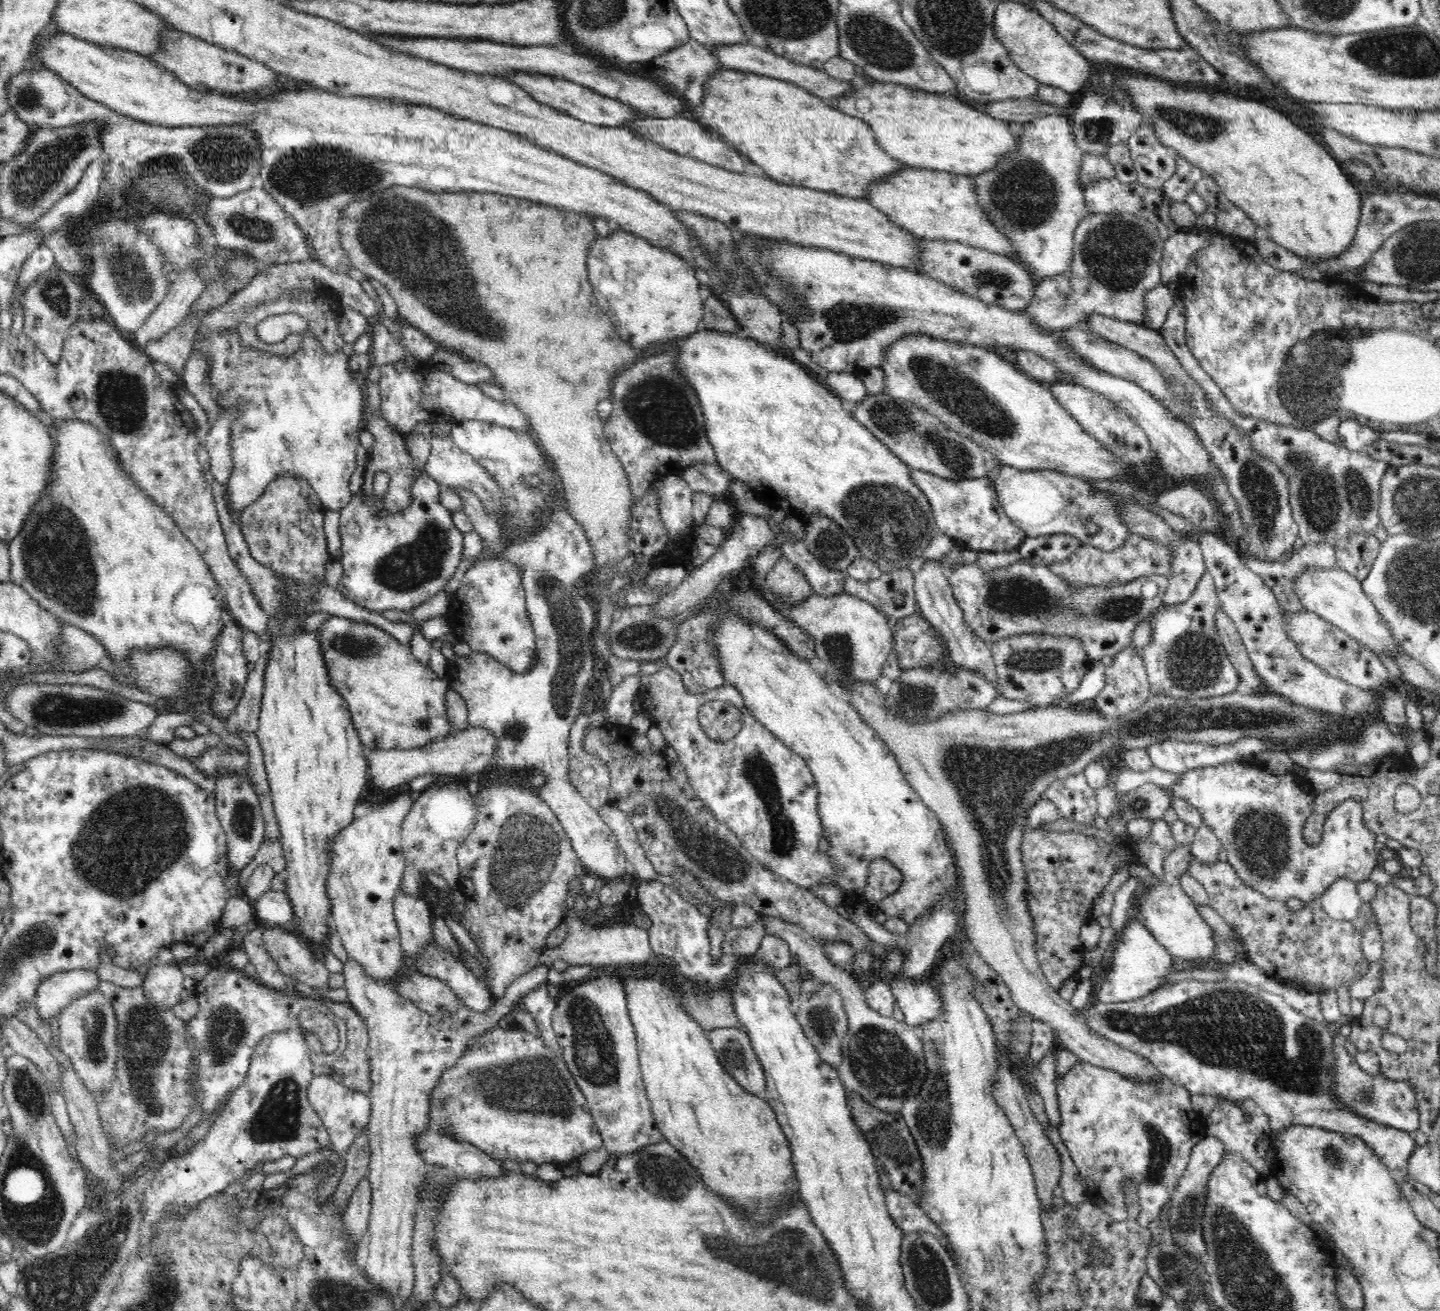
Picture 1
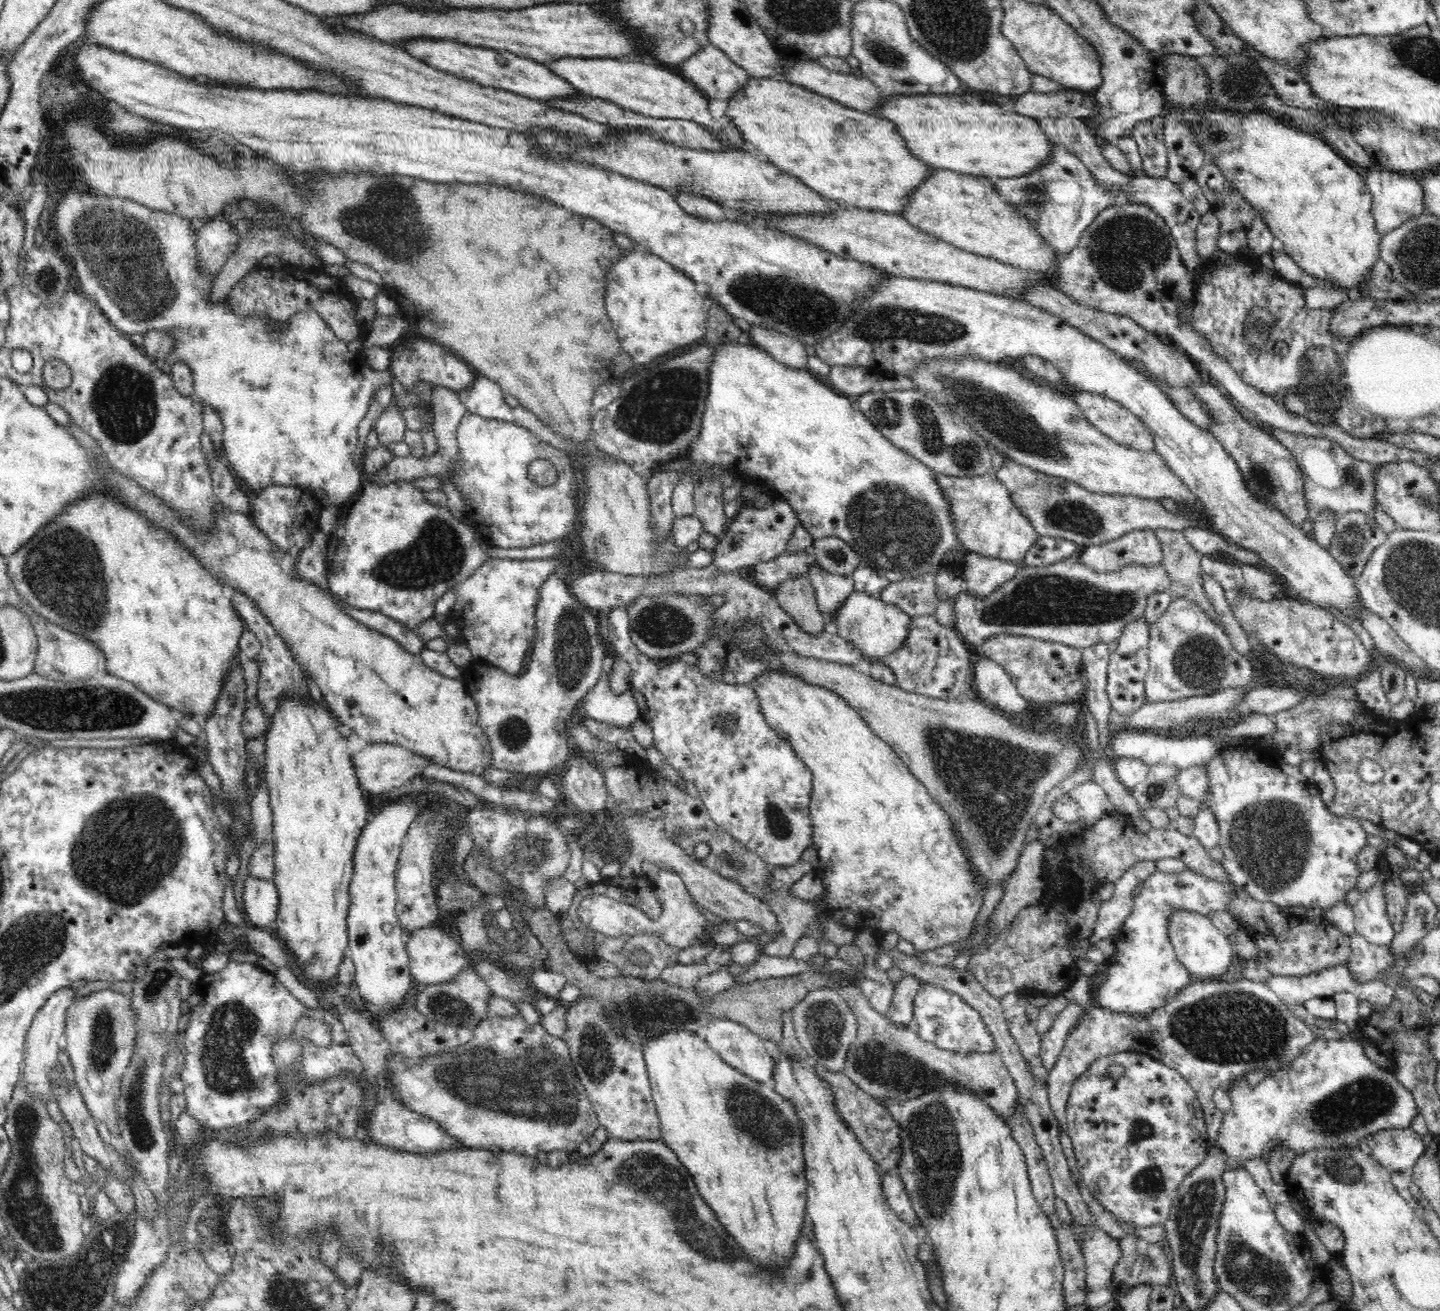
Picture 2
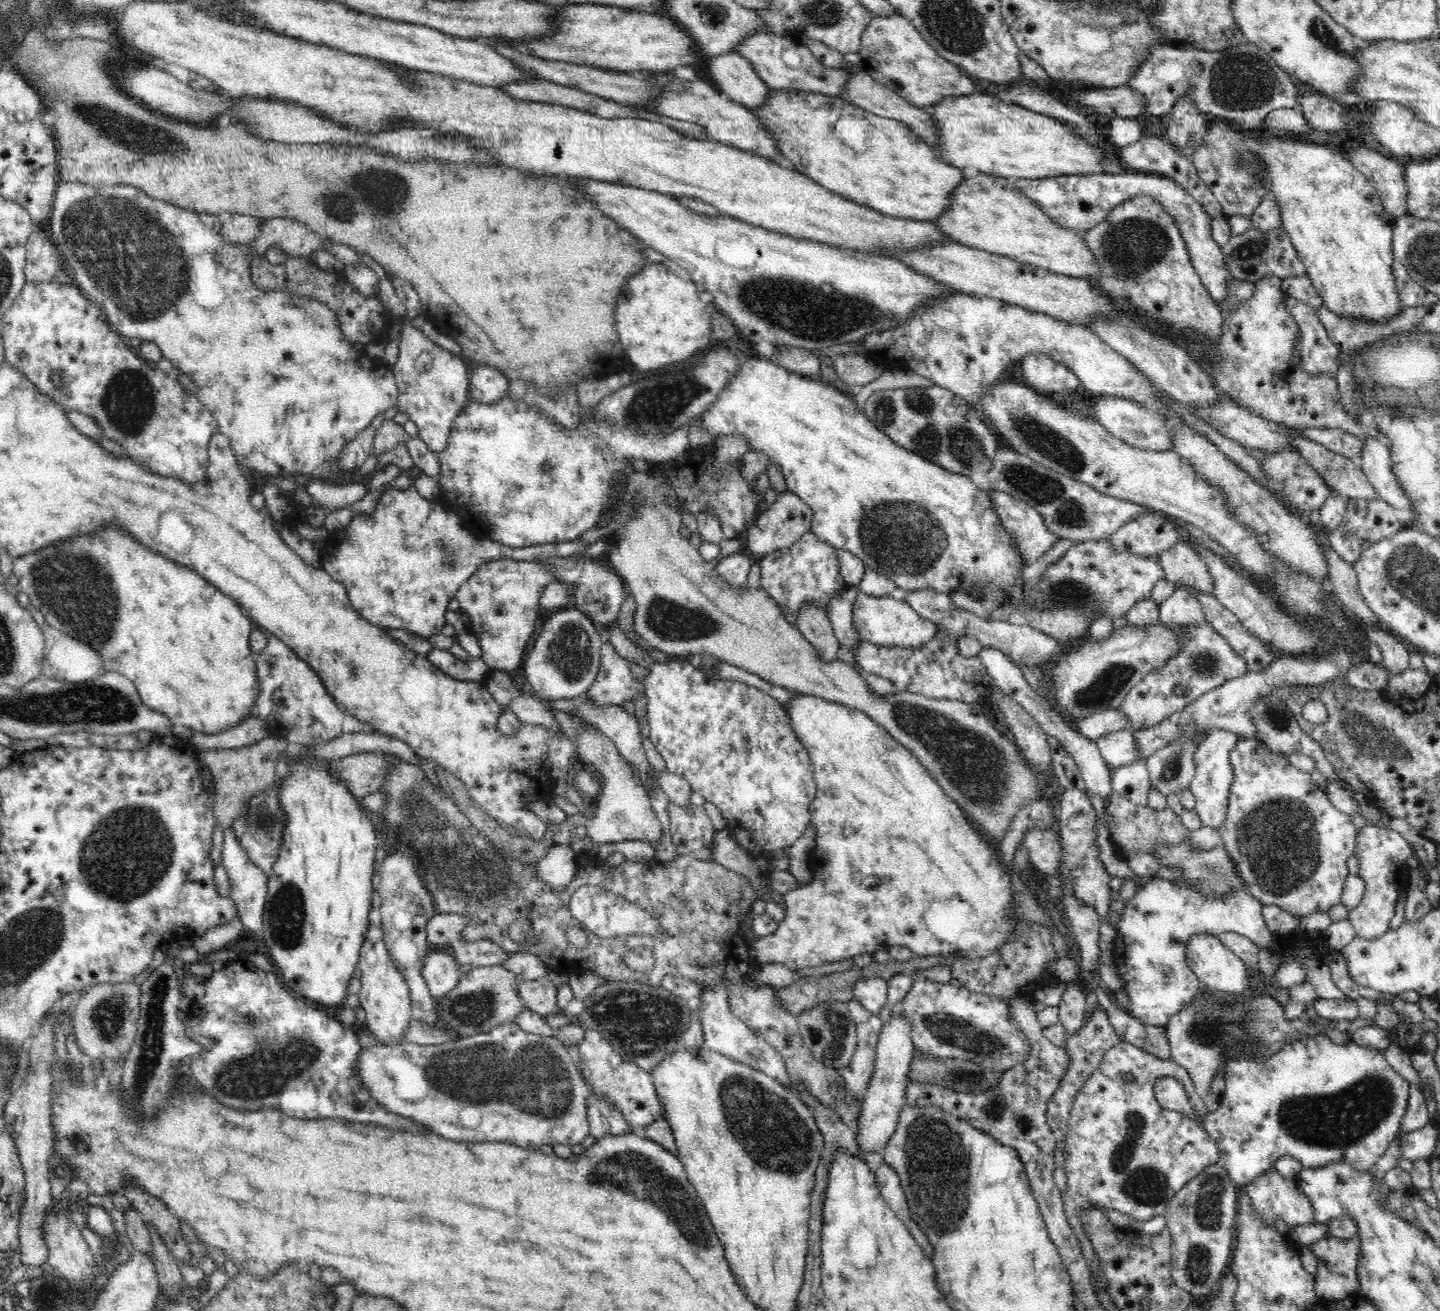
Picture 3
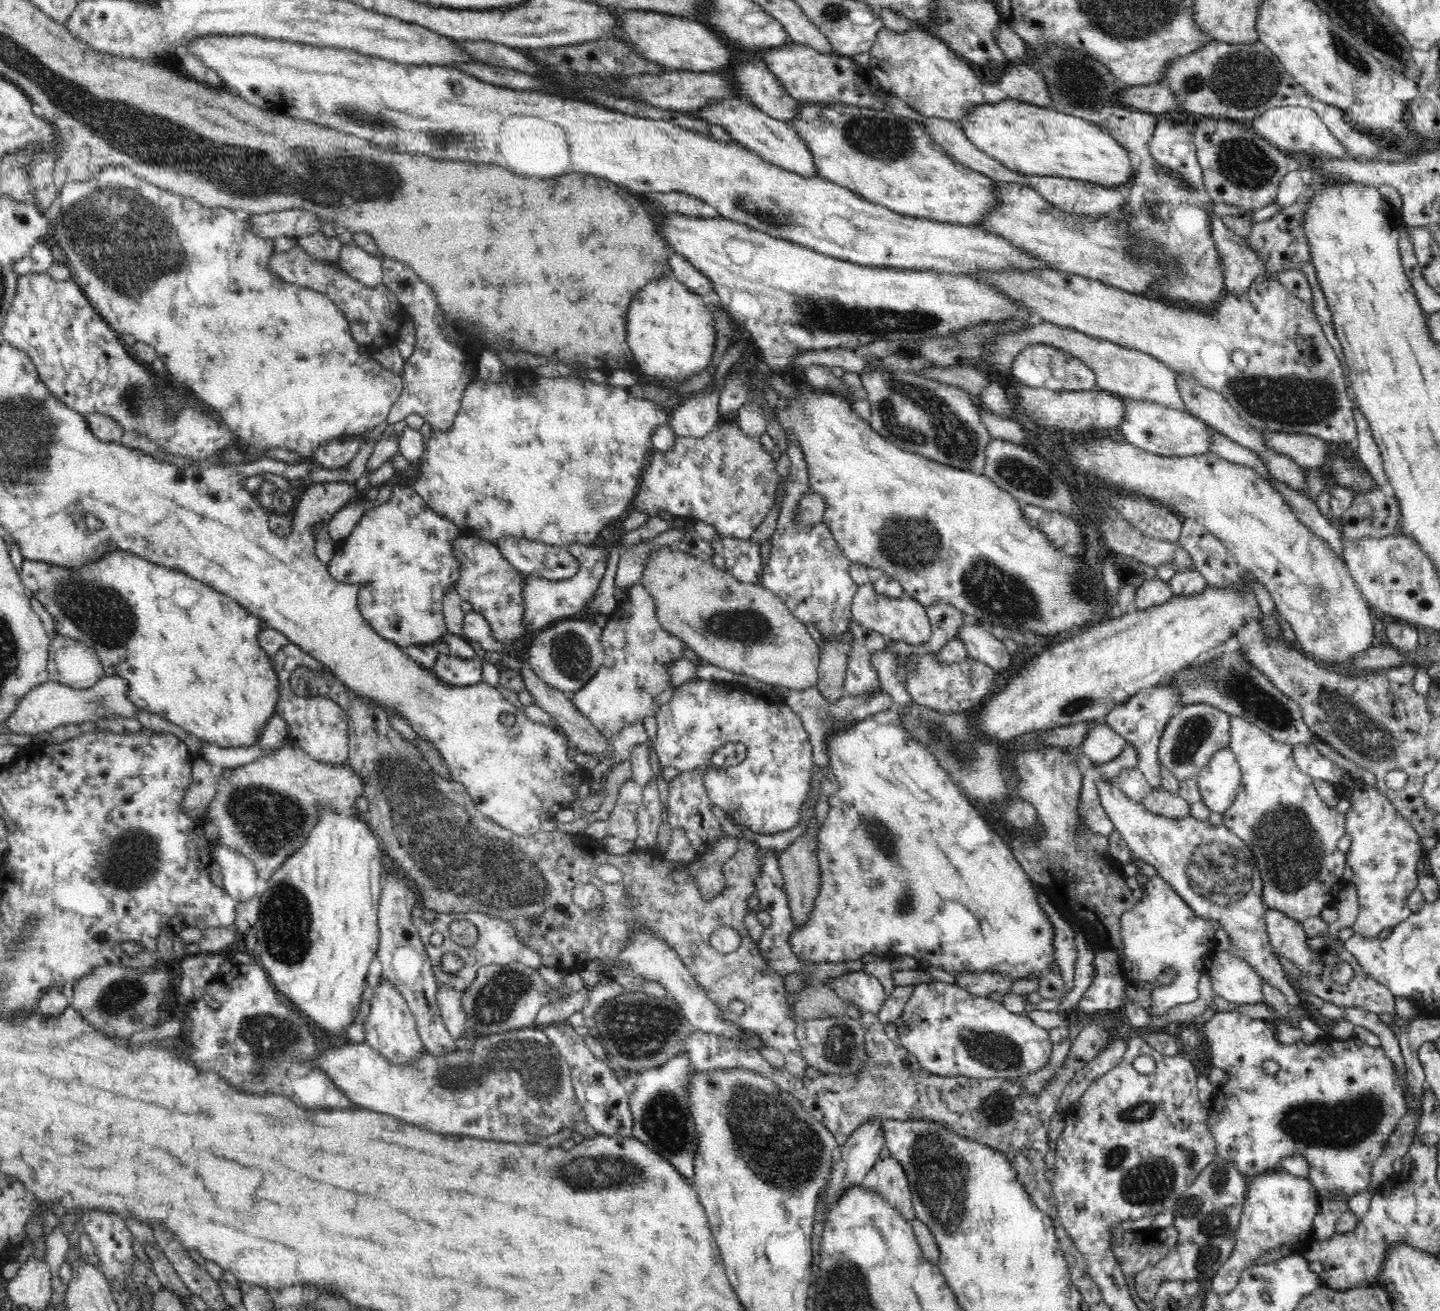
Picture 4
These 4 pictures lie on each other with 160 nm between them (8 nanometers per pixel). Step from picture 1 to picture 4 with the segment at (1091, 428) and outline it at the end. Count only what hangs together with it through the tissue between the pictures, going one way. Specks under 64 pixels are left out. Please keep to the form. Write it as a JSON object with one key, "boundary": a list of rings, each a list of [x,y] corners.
{"boundary":[[[1124,400],[1126,416],[1122,419],[1119,432],[1129,444],[1160,456],[1194,456],[1210,453],[1210,444],[1216,434],[1214,428],[1196,418],[1196,416],[1178,410],[1165,408],[1150,401]]]}

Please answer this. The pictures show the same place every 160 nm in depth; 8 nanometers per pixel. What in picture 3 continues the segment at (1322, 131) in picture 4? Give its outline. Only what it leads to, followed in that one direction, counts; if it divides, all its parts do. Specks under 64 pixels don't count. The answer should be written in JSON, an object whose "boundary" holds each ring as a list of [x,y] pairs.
{"boundary":[[[1279,108],[1268,113],[1262,129],[1278,136],[1298,137],[1312,128],[1299,109]]]}

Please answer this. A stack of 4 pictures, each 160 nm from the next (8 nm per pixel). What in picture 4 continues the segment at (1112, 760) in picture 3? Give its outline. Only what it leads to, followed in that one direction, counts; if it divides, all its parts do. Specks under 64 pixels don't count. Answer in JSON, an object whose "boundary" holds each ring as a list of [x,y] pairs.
{"boundary":[[[1097,723],[1080,744],[1080,752],[1088,763],[1094,765],[1108,764],[1112,762],[1126,744],[1126,739],[1120,736],[1107,723]]]}

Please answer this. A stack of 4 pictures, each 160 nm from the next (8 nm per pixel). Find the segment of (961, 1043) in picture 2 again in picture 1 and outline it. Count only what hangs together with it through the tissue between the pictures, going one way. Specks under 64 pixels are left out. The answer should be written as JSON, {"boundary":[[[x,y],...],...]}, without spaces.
{"boundary":[[[897,976],[888,979],[886,983],[906,1017],[905,1023],[917,1031],[924,1022],[930,1022],[942,1014],[941,996],[932,983],[898,979]]]}

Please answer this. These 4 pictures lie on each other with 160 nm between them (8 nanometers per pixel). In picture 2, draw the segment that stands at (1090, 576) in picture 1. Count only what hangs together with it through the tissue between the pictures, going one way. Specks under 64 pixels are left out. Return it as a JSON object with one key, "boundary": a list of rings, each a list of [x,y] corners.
{"boundary":[[[1151,529],[1136,530],[1099,546],[1081,546],[1081,562],[1096,572],[1114,572],[1132,564],[1142,566],[1158,566],[1163,561],[1162,545]]]}

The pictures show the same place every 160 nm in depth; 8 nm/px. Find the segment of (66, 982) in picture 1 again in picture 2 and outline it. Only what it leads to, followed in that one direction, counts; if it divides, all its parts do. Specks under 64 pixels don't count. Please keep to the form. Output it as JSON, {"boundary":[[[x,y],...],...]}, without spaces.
{"boundary":[[[74,986],[60,988],[53,995],[45,1000],[36,1017],[33,1019],[31,1028],[26,1036],[25,1056],[23,1058],[23,1066],[21,1078],[26,1083],[26,1091],[48,1100],[51,1096],[51,1076],[54,1075],[54,1068],[58,1061],[58,1051],[66,1032],[67,1010],[73,1003]]]}

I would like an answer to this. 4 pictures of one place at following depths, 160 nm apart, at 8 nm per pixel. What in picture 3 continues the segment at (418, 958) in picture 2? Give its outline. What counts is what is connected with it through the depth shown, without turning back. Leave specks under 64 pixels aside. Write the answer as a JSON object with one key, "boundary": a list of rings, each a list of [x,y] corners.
{"boundary":[[[429,947],[424,961],[426,962],[424,962],[421,973],[428,985],[430,994],[436,1000],[454,990],[463,976],[455,955],[449,954],[447,950]]]}

